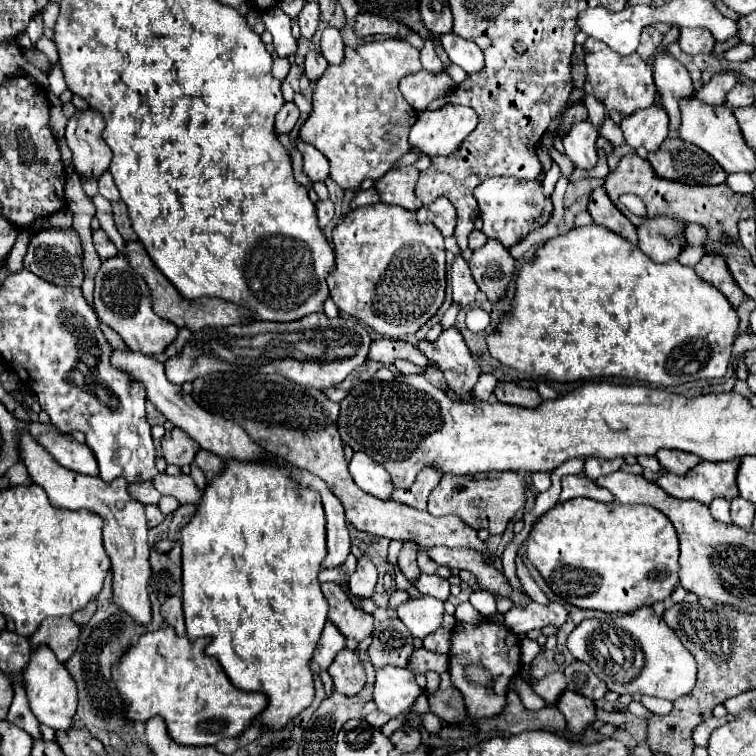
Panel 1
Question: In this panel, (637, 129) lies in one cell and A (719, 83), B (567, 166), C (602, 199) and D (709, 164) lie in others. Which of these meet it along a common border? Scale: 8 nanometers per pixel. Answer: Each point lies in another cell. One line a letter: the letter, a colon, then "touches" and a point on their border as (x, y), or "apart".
A: apart
B: apart
C: apart
D: touches (659, 146)

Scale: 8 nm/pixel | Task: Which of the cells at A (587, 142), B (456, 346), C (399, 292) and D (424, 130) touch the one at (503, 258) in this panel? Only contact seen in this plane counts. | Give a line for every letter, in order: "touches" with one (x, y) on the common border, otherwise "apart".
A: apart
B: apart
C: apart
D: apart

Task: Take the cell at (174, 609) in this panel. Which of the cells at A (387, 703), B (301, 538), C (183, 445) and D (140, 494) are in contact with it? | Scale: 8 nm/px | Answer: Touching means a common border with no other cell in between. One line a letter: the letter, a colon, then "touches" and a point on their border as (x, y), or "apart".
A: apart
B: touches (183, 615)
C: apart
D: apart

